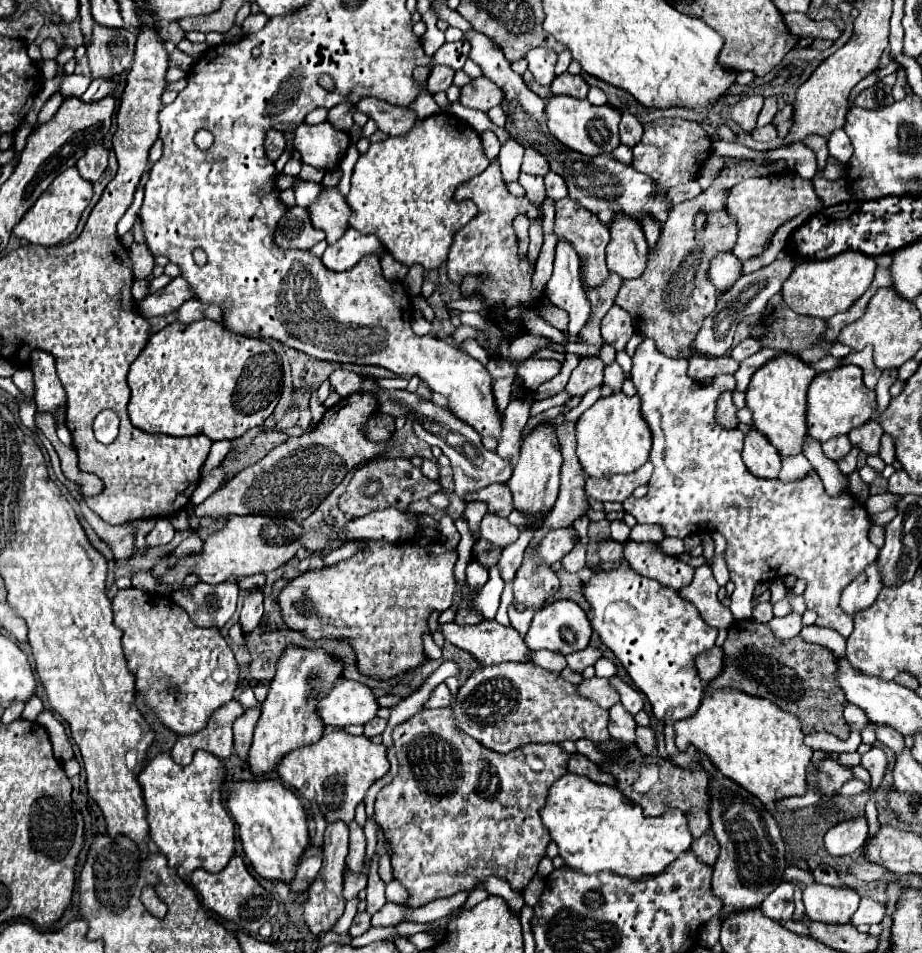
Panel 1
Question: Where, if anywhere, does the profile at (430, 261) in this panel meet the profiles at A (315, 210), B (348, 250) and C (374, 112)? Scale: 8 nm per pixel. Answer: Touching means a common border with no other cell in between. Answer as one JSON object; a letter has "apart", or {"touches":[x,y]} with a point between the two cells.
{"A":{"touches":[350,209]},"B":{"touches":[373,234]},"C":{"touches":[405,133]}}

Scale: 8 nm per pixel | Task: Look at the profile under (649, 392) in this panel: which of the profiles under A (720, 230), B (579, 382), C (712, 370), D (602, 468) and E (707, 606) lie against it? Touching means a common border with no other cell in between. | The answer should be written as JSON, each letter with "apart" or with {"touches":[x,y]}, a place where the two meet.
{"A":{"touches":[662,352]},"B":"apart","C":{"touches":[706,381]},"D":{"touches":[646,425]},"E":{"touches":[731,614]}}

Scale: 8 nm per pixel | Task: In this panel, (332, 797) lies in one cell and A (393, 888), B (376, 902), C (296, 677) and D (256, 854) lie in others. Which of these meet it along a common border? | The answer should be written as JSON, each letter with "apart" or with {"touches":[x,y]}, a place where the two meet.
{"A":"apart","B":"apart","C":{"touches":[295,748]},"D":{"touches":[286,785]}}

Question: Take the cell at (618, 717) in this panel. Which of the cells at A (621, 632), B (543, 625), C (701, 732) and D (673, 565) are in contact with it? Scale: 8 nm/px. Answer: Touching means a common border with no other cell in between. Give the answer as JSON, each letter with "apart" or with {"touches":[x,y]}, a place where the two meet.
{"A":"apart","B":"apart","C":"apart","D":"apart"}

